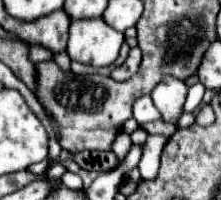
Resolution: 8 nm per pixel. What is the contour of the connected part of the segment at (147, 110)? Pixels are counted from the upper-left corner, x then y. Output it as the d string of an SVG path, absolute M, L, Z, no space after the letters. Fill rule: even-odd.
M144 95L142 99L138 99L134 103L134 119L138 123L150 123L150 121L158 121L158 109L154 107L150 95Z

